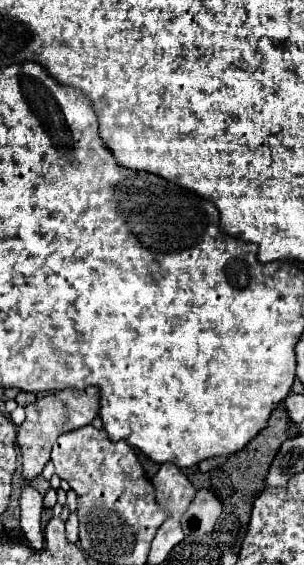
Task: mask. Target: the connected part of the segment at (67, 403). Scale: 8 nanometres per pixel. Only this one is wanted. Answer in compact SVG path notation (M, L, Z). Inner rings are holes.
M87 387L81 391L65 389L59 393L41 397L35 403L27 405L27 409L25 409L27 417L19 425L19 433L17 433L17 443L21 445L21 451L23 451L23 475L25 475L25 479L33 479L33 477L41 475L45 463L51 457L51 447L61 433L85 427L95 419L97 399L99 399L97 387Z

